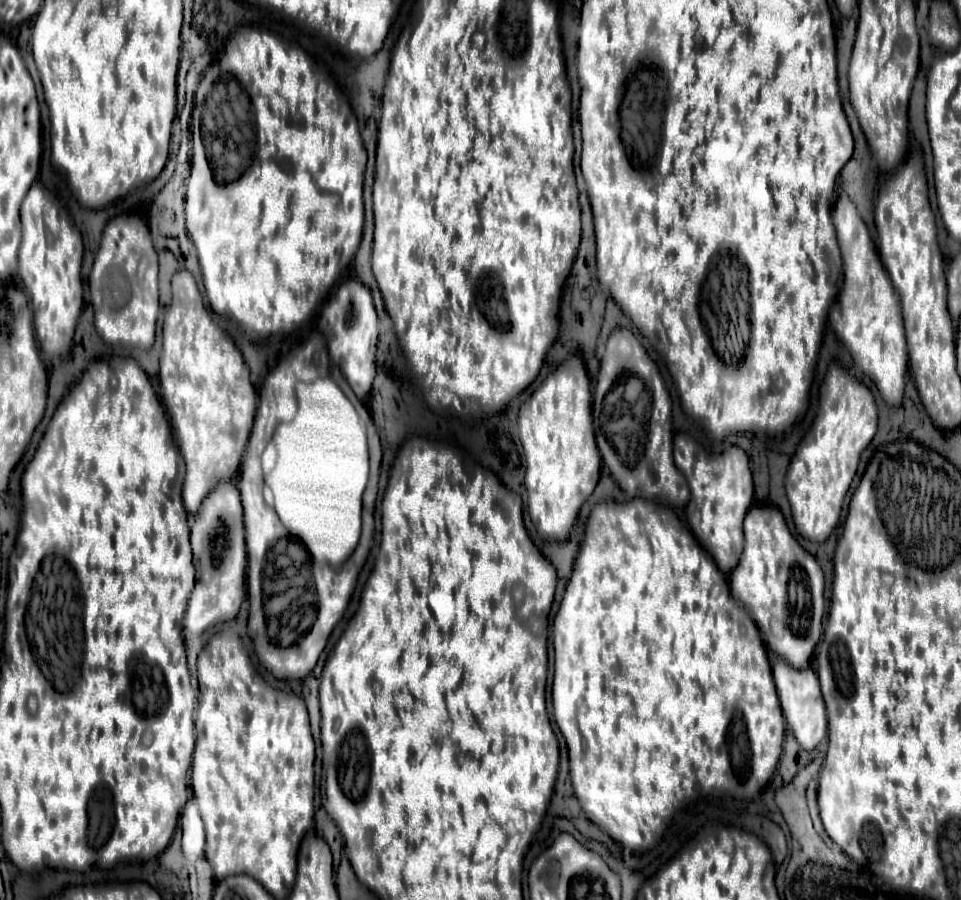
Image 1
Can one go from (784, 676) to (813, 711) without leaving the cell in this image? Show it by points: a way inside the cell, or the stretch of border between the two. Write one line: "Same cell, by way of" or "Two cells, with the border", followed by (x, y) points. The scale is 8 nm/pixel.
Same cell, by way of (808, 711)

